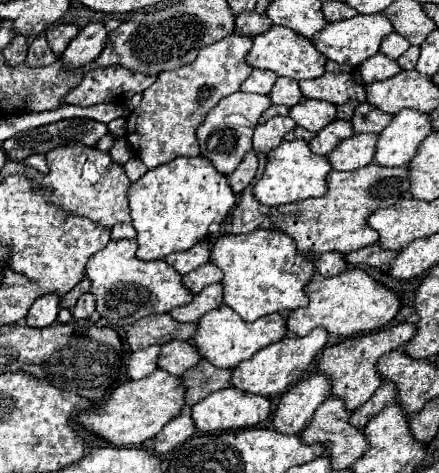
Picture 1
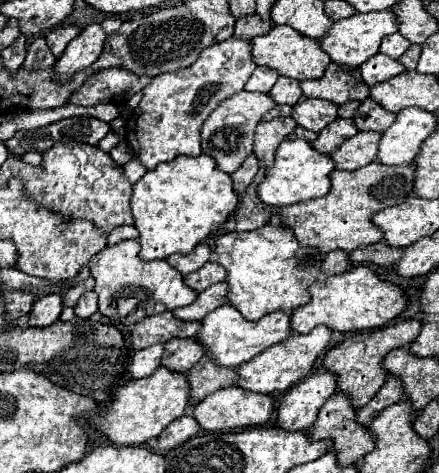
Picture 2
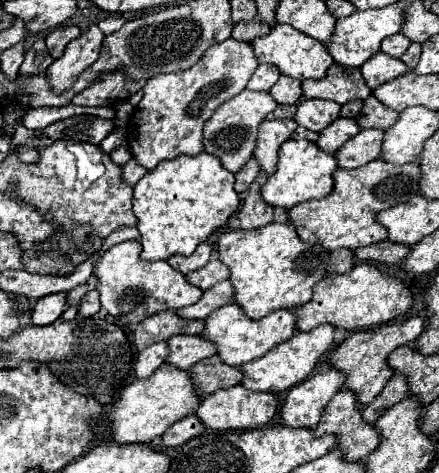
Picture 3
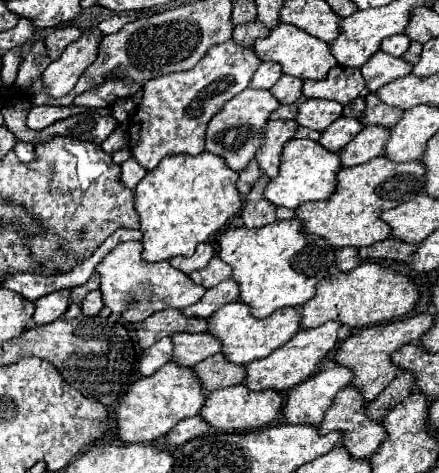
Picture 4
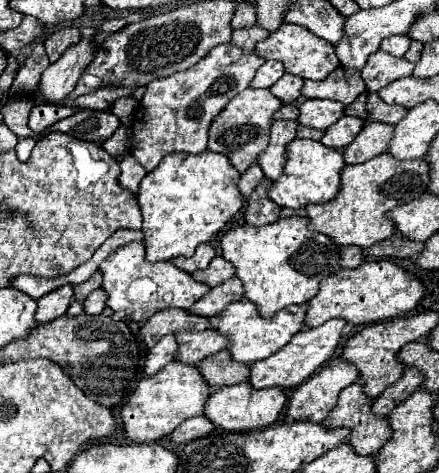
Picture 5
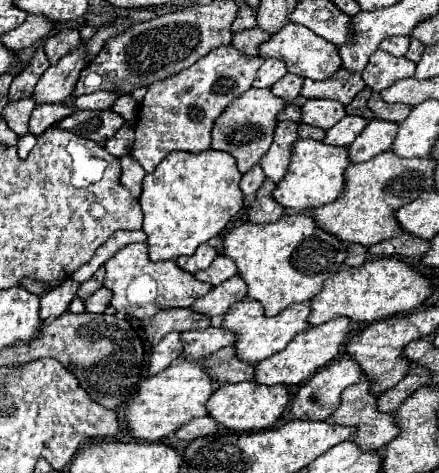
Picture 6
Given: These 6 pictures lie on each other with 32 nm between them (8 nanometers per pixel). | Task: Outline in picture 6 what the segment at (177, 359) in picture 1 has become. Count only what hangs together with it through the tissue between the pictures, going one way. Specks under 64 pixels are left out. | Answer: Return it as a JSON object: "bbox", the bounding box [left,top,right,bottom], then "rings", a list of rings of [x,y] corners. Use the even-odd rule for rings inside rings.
{"bbox":[182,326,236,358],"rings":[[[210,326],[204,330],[182,332],[184,336],[184,358],[206,358],[236,340],[236,332],[222,326]]]}

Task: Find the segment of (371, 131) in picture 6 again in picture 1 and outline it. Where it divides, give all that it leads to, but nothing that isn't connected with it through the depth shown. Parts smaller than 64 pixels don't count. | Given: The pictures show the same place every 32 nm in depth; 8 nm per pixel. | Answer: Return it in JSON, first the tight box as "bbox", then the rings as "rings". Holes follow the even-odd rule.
{"bbox":[328,134,376,170],"rings":[[[354,134],[352,138],[344,140],[328,160],[334,170],[356,170],[374,160],[376,152],[376,134]]]}

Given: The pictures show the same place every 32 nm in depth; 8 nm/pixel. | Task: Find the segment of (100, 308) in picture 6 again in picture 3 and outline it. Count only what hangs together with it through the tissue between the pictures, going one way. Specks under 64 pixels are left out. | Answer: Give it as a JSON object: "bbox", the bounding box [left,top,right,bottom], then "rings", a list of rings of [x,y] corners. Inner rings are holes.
{"bbox":[80,290,100,316],"rings":[[[96,290],[88,292],[80,302],[80,316],[94,316],[100,310],[100,294]]]}

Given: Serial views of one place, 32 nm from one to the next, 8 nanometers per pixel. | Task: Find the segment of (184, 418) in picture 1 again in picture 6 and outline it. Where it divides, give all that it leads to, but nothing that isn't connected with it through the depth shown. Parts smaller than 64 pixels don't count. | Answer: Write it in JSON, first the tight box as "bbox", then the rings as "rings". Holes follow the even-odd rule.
{"bbox":[176,416,218,442],"rings":[[[204,416],[204,418],[196,418],[196,420],[190,420],[188,424],[184,424],[184,428],[180,428],[176,432],[176,438],[192,442],[196,438],[204,438],[204,436],[210,436],[216,432],[218,432],[218,422],[212,420],[212,416]]]}

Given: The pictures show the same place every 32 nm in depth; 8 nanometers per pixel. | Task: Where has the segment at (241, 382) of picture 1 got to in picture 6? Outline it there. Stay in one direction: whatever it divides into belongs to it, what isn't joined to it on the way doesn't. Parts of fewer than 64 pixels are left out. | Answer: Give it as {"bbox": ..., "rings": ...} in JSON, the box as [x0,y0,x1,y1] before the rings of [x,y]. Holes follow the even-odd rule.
{"bbox":[254,318,350,386],"rings":[[[336,318],[330,320],[322,326],[312,326],[308,328],[308,332],[300,332],[294,336],[294,340],[288,344],[288,348],[284,348],[282,352],[262,360],[256,364],[256,376],[254,380],[266,386],[274,386],[274,384],[300,384],[306,382],[318,368],[326,366],[330,360],[334,360],[340,354],[340,348],[344,344],[344,338],[350,332],[350,318]]]}

